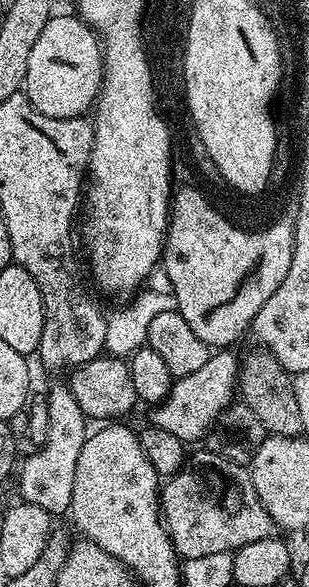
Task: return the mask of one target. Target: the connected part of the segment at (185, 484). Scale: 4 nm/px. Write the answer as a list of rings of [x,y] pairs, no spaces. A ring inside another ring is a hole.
[[[201,452],[194,458],[191,456],[185,462],[185,466],[171,476],[160,489],[162,520],[166,523],[170,538],[174,540],[174,550],[178,552],[179,558],[190,560],[220,552],[234,553],[248,543],[256,543],[271,536],[276,526],[268,511],[264,511],[264,503],[260,503],[260,495],[256,495],[256,487],[252,487],[249,468],[232,463],[215,453]]]

